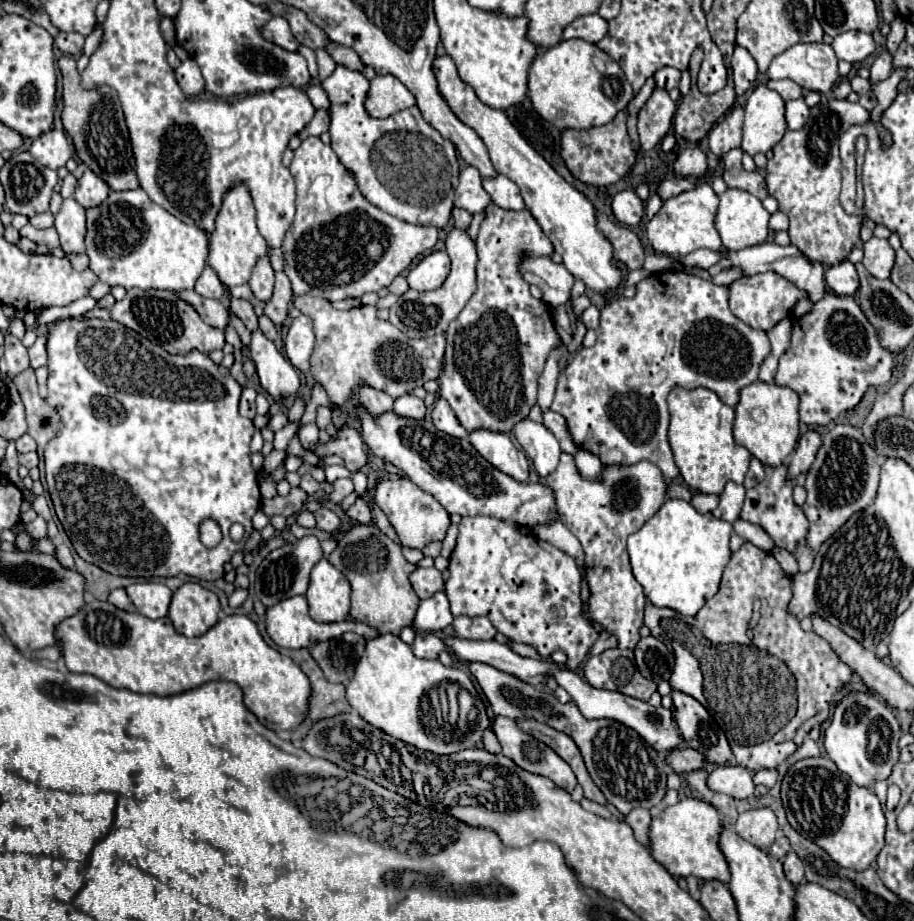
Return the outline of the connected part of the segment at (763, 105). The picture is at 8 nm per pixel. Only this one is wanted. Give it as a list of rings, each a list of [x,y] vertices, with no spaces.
[[[761,82],[745,104],[741,148],[751,156],[767,152],[783,138],[785,130],[785,100]]]

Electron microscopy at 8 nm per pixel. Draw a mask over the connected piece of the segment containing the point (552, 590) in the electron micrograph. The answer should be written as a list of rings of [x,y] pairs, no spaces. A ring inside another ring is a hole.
[[[465,516],[459,522],[459,536],[449,558],[449,580],[445,584],[453,616],[485,616],[497,632],[513,642],[529,644],[541,658],[549,658],[561,650],[567,656],[567,668],[575,670],[587,656],[599,632],[583,620],[581,614],[581,570],[573,556],[549,542],[539,542],[533,534],[521,534],[515,526],[491,516]]]

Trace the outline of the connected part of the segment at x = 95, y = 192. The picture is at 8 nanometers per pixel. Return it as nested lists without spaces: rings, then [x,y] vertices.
[[[85,170],[85,174],[79,178],[75,188],[75,200],[83,208],[95,208],[109,196],[109,188],[99,176],[95,176],[91,170]]]

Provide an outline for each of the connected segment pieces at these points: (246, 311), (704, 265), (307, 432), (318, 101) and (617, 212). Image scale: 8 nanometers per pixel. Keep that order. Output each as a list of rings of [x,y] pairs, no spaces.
[[[231,298],[231,314],[237,316],[237,318],[245,324],[245,328],[247,328],[249,332],[255,332],[255,330],[257,330],[257,316],[255,316],[255,312],[253,312],[251,302]]]
[[[701,248],[701,250],[695,250],[695,252],[689,252],[689,254],[681,256],[679,262],[685,264],[685,266],[695,266],[695,268],[701,268],[701,270],[709,270],[713,264],[719,262],[721,256],[723,256],[723,250],[721,252],[711,252],[707,248]]]
[[[315,422],[303,426],[301,432],[299,432],[299,442],[301,442],[301,446],[303,446],[305,450],[315,452],[315,446],[317,446],[317,434],[319,434],[319,428],[317,428]]]
[[[319,84],[310,85],[306,93],[316,109],[329,109],[330,102],[328,96]]]
[[[633,190],[617,192],[611,202],[613,216],[625,226],[637,226],[643,218],[643,208],[643,200],[639,200],[639,196]]]

